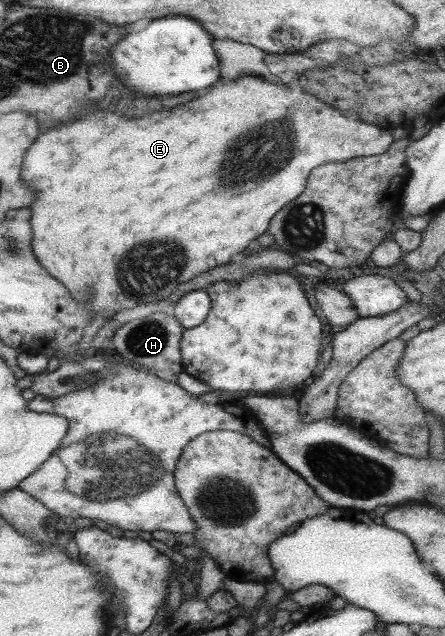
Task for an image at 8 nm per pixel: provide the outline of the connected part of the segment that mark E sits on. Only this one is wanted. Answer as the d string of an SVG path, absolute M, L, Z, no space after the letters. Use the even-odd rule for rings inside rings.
M242 75L240 79L234 79L234 81L218 81L206 95L202 95L198 99L192 99L192 101L182 103L172 109L152 111L152 113L146 113L146 115L142 115L138 119L130 119L130 121L120 115L112 115L110 111L102 111L102 108L98 111L96 104L88 105L85 111L86 113L78 116L76 120L70 120L36 138L24 154L19 174L20 180L32 190L32 203L28 205L30 209L28 223L32 227L30 230L32 230L33 237L30 248L33 248L32 254L34 254L36 262L52 278L64 285L70 292L72 300L76 300L80 304L88 304L92 317L96 317L104 310L109 317L112 317L118 309L134 313L136 307L141 304L158 303L168 297L179 283L184 283L212 267L225 265L228 255L234 255L234 253L240 253L242 249L246 249L248 241L256 239L260 233L266 231L272 215L280 207L284 207L288 201L292 201L294 197L298 197L302 193L308 173L314 167L355 157L380 155L390 148L390 144L394 140L390 131L346 117L341 110L318 100L316 94L304 92L300 81L296 79L292 80L290 85L285 86L274 79L268 81L264 81L264 78L256 79L256 75Z

